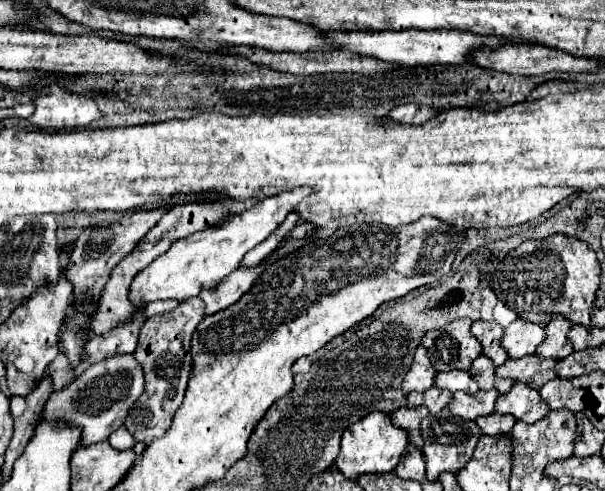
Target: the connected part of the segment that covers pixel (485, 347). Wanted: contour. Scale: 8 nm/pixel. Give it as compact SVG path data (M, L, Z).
M474 321L472 323L472 335L482 343L482 353L498 367L502 365L508 355L504 355L504 349L500 347L500 335L502 327L494 321Z

